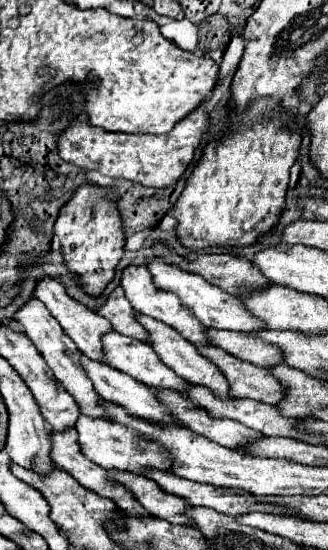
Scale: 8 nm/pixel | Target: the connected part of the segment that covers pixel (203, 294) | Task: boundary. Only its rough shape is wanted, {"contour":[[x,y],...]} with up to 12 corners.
{"contour":[[158,259],[148,271],[158,289],[204,325],[266,329],[240,303],[200,275]]}

